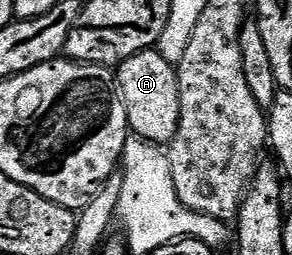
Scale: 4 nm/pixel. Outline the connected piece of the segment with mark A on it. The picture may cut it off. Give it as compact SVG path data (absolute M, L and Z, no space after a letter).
M156 48L144 49L122 61L115 69L115 84L121 95L121 102L125 105L129 131L134 138L150 141L152 145L168 146L172 141L179 123L179 93L177 91L177 70L174 62L163 59Z

